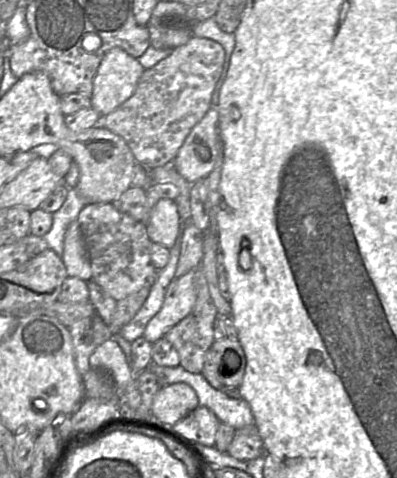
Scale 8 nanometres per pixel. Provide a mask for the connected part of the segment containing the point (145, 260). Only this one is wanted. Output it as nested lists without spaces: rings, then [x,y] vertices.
[[[88,202],[77,218],[86,245],[92,269],[92,281],[101,286],[116,301],[139,291],[144,286],[153,285],[158,270],[151,261],[152,241],[148,236],[147,224],[117,210],[112,203]]]

